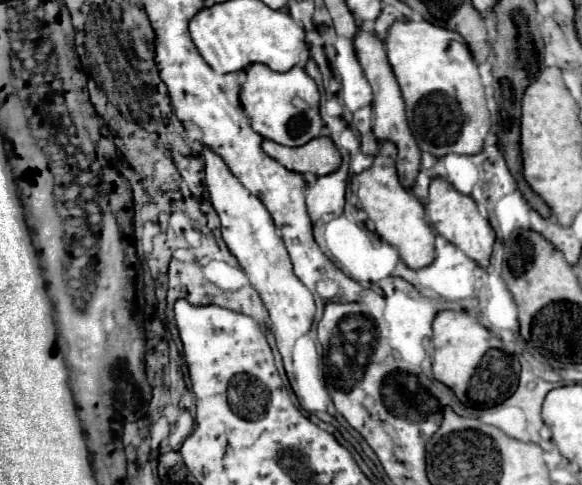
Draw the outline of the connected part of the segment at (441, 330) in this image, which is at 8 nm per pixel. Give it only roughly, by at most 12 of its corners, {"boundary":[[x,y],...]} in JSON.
{"boundary":[[467,312],[433,322],[433,376],[467,404],[491,334]]}

